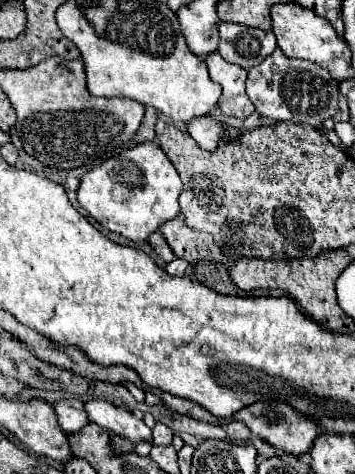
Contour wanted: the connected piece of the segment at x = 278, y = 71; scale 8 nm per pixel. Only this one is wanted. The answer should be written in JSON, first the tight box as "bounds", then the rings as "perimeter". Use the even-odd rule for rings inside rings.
{"bounds":[246,50,338,126],"perimeter":[[[274,50],[258,66],[248,70],[246,94],[262,118],[272,122],[296,122],[306,126],[322,126],[338,112],[338,82],[324,70],[308,60],[296,60]]]}

